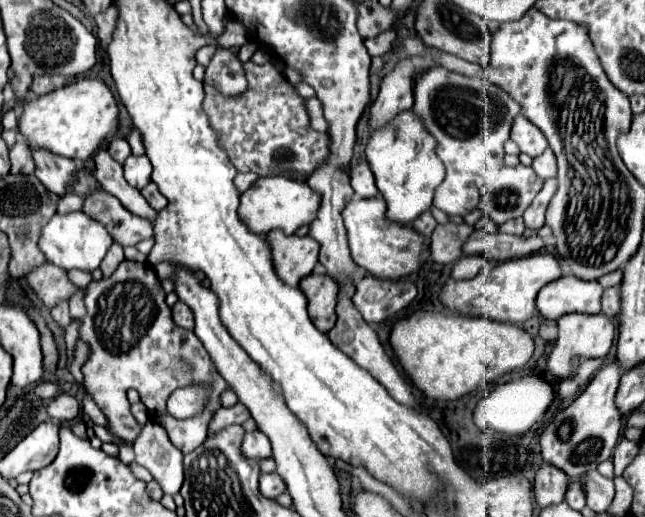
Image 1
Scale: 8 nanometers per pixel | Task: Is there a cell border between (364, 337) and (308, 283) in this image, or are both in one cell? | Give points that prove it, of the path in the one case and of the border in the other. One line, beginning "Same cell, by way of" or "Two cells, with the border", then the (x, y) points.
Two cells, with the border (327, 335), (327, 332), (329, 332), (329, 330), (333, 328), (336, 322), (335, 308), (337, 307), (337, 294), (339, 289), (338, 283)

